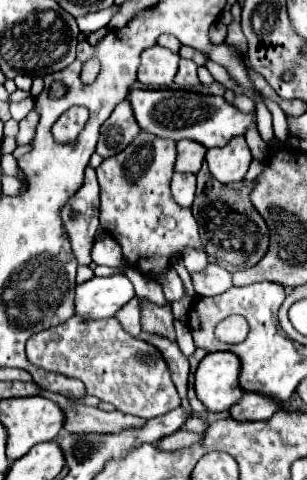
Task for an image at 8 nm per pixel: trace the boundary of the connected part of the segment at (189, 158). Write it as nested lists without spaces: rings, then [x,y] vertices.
[[[191,139],[177,141],[177,163],[175,171],[179,173],[197,173],[205,161],[207,149]]]

